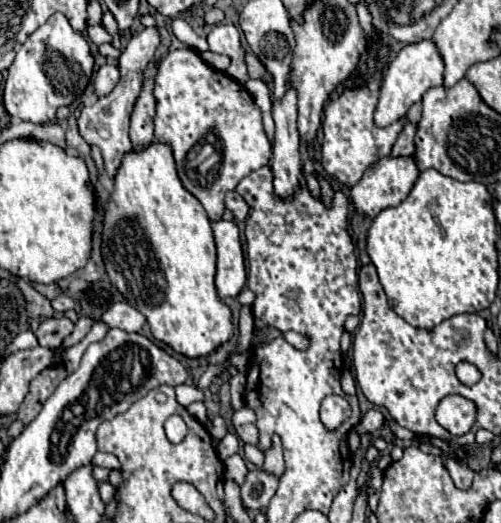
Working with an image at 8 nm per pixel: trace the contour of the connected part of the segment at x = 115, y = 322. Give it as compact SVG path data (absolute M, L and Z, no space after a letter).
M116 302L114 306L110 306L104 312L102 322L108 324L110 328L120 328L126 332L140 332L142 326L146 324L146 318L136 308L132 308L130 304Z

